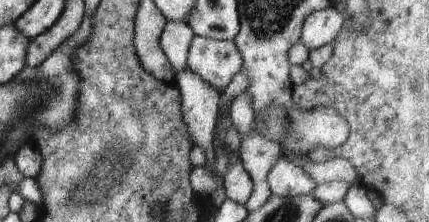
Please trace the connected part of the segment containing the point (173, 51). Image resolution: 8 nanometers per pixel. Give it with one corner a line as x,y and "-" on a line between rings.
165,20
165,28
159,36
159,44
175,72
185,72
189,68
187,56
189,56
191,40
195,35
188,23

